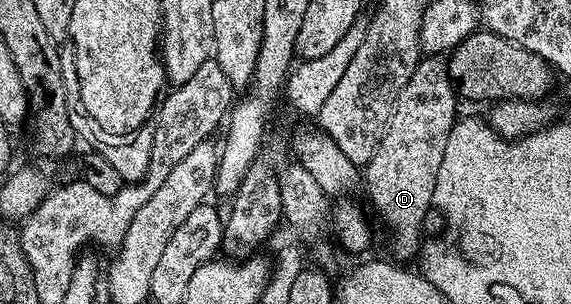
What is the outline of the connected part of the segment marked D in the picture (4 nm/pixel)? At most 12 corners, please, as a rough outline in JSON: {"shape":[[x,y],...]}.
{"shape":[[422,58],[365,183],[398,260],[423,246],[457,89]]}

